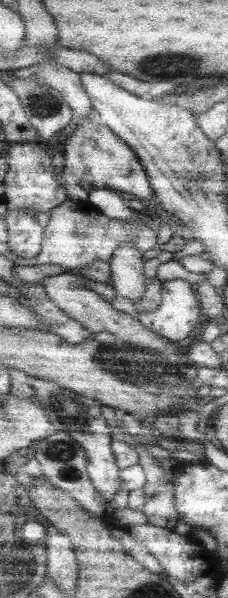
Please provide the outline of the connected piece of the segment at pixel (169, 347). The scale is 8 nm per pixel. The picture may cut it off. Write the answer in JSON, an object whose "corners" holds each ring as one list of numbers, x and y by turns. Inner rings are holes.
{"corners":[[65,272,64,274,58,274,46,278,44,281,45,289,47,290,48,296,69,316,77,321,80,321,85,327,89,328,95,334,101,332,111,332,118,335,125,344,135,344,141,348,147,348,153,350,163,357,167,354,179,355,182,357,180,368,185,369,189,366,187,356,183,355,183,351,179,350,179,346,174,344,166,337,159,335,156,331,148,329,139,318,135,319,131,314,119,311,113,307,111,302,106,301,103,295,97,293,97,291,87,289,86,285,82,281,79,275,75,275,72,272]]}

